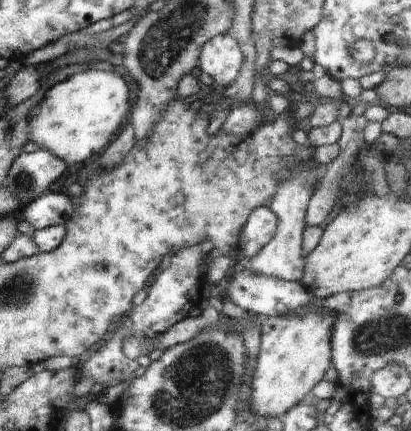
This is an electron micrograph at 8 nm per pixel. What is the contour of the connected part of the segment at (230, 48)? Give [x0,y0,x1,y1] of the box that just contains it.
[198,35,243,88]

